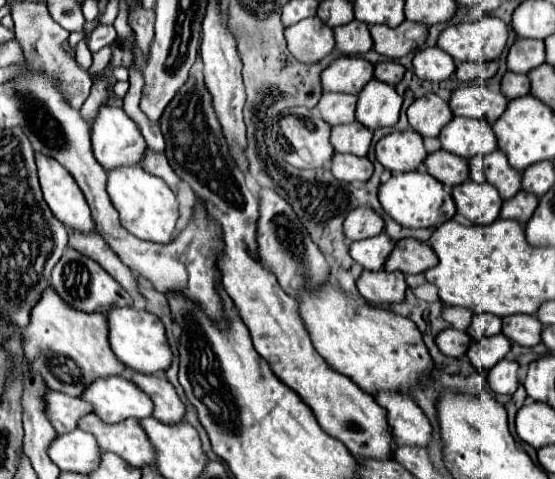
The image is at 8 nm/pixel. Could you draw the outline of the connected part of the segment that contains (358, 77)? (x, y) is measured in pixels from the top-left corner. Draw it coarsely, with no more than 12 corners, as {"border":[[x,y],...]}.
{"border":[[340,56],[322,72],[326,92],[358,94],[374,78],[360,56]]}

